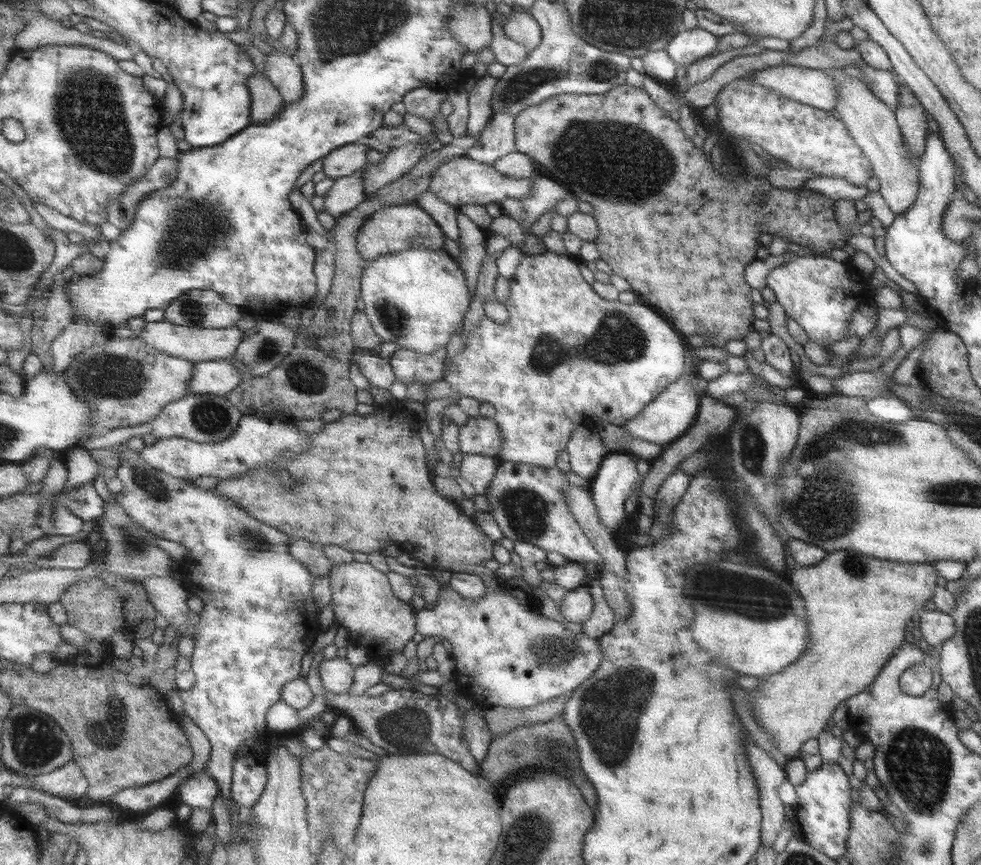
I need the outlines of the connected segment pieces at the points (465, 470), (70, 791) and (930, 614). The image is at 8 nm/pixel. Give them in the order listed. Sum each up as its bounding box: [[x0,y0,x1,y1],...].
[[458,453,504,495],[24,762,91,800],[919,610,956,648]]

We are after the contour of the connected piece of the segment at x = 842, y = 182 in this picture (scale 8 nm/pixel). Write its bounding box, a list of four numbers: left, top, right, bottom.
[804,175,869,201]

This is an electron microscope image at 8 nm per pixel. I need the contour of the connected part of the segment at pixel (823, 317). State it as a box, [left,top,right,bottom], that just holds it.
[767,254,875,345]

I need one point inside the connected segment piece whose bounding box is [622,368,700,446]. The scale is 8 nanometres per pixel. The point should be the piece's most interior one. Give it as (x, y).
(672, 412)

